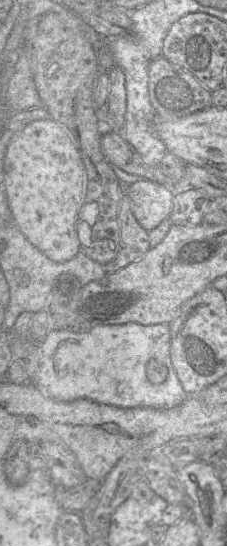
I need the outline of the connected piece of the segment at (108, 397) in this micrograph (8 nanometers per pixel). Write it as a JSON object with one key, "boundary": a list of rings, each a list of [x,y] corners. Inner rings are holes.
{"boundary":[[[128,322],[125,324],[95,325],[89,332],[86,333],[76,333],[71,330],[65,329],[53,329],[47,334],[43,342],[40,344],[40,348],[41,357],[39,362],[39,372],[37,375],[36,385],[48,397],[56,401],[69,402],[76,399],[85,398],[98,403],[108,404],[121,408],[147,407],[155,409],[171,409],[183,403],[183,401],[187,397],[187,394],[183,390],[172,365],[170,357],[170,330],[168,324],[141,325],[134,322]],[[150,359],[156,359],[167,367],[168,375],[166,380],[162,384],[154,385],[151,384],[147,379],[146,364]]]}

